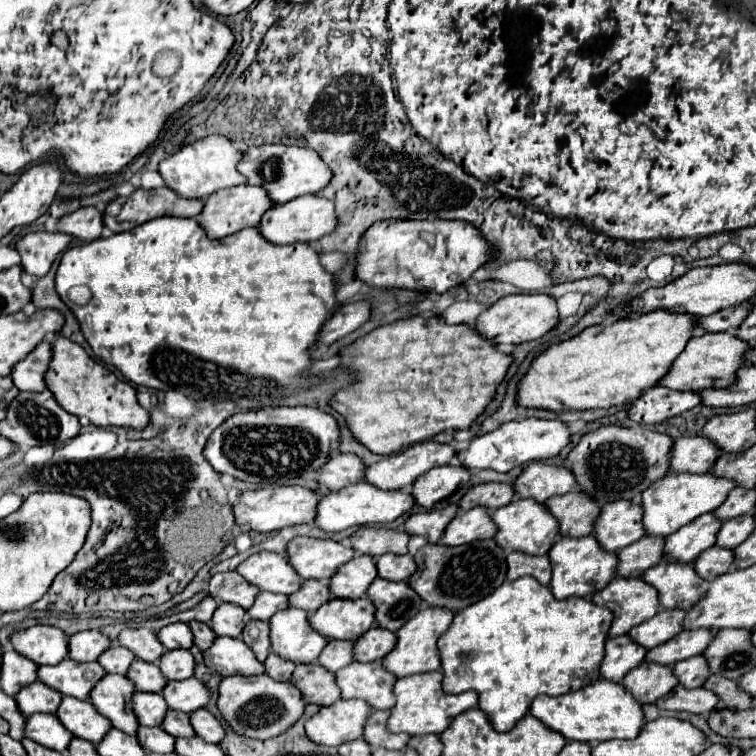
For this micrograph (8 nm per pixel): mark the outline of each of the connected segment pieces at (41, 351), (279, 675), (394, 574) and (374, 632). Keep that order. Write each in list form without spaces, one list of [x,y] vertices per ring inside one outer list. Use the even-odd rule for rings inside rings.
[[[39,344],[27,358],[15,364],[11,378],[19,390],[29,392],[43,392],[45,386],[45,372],[51,362],[51,344]]]
[[[273,652],[267,656],[267,660],[263,664],[265,664],[265,674],[269,678],[273,678],[273,680],[279,680],[279,682],[283,682],[283,680],[289,682],[289,678],[291,678],[291,674],[295,670],[295,664],[293,662],[283,660],[281,656],[277,656]]]
[[[383,554],[377,558],[377,572],[383,580],[401,582],[401,580],[407,580],[415,570],[417,570],[417,564],[411,554],[403,554],[403,556]]]
[[[369,628],[359,640],[353,644],[353,660],[357,662],[373,662],[381,660],[387,652],[391,652],[395,644],[395,634],[385,628]]]

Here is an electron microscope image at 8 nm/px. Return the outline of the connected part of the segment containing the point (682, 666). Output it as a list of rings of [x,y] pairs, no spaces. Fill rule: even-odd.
[[[701,654],[673,664],[673,672],[679,684],[685,688],[697,688],[703,684],[703,680],[709,678],[709,666],[705,664],[705,658]]]

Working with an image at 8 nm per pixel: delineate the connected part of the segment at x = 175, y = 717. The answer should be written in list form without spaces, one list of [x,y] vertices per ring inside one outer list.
[[[169,710],[165,714],[165,720],[161,722],[161,728],[165,732],[169,732],[173,738],[179,738],[179,736],[191,738],[195,734],[191,724],[189,724],[189,716],[185,712],[175,712],[175,710]]]

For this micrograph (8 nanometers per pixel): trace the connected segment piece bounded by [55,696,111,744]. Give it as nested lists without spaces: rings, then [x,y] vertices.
[[[63,696],[55,716],[59,722],[75,736],[83,740],[91,740],[91,744],[101,742],[101,738],[109,732],[111,724],[99,712],[95,712],[93,704],[87,700],[77,700],[71,696]]]

